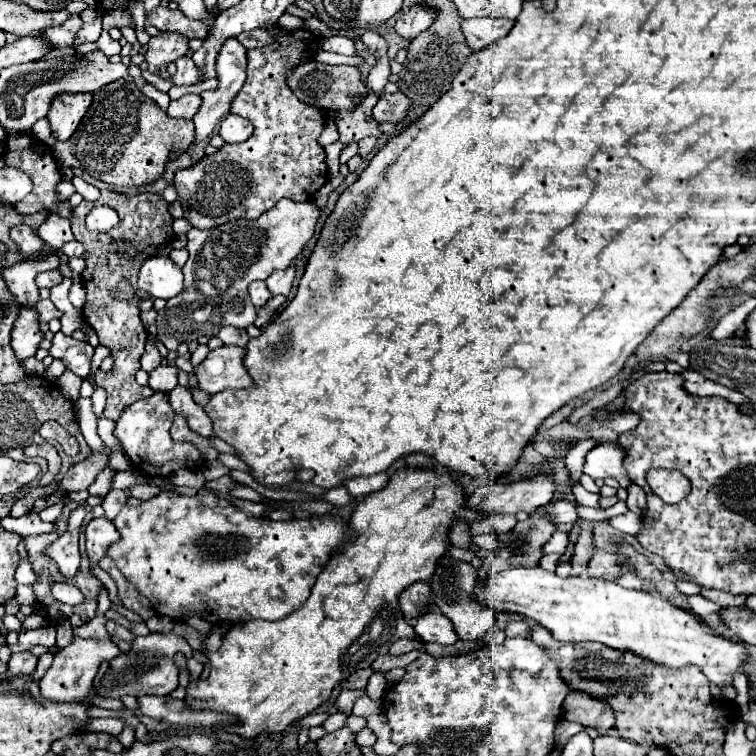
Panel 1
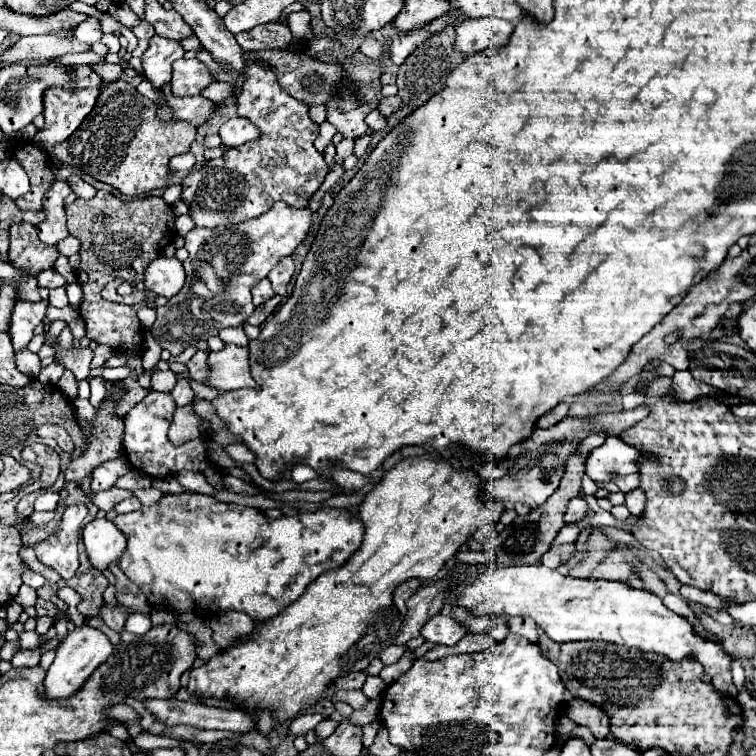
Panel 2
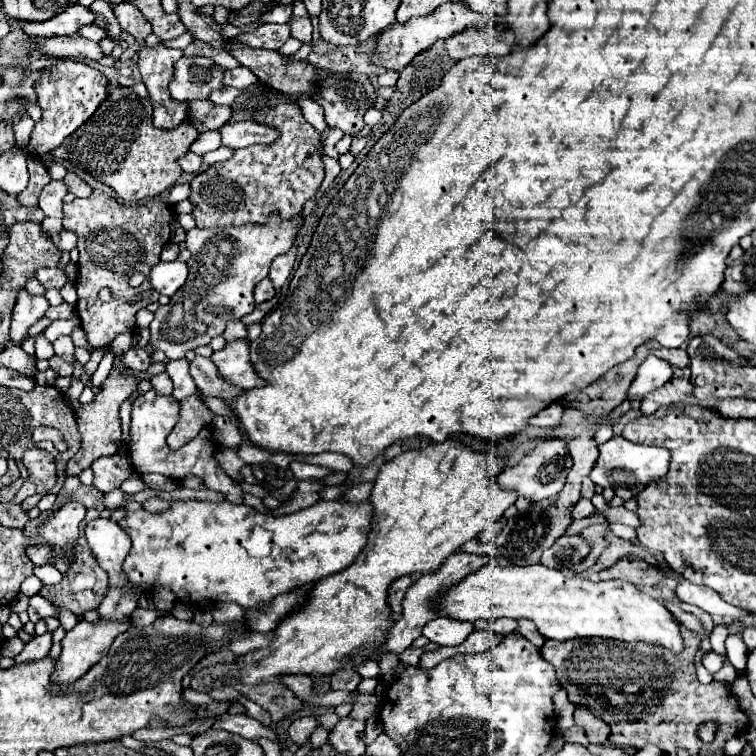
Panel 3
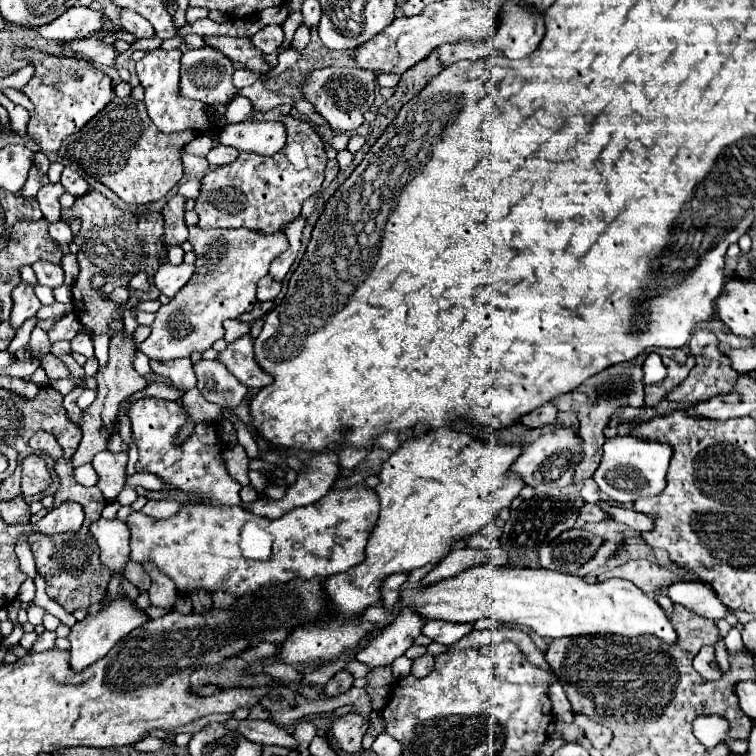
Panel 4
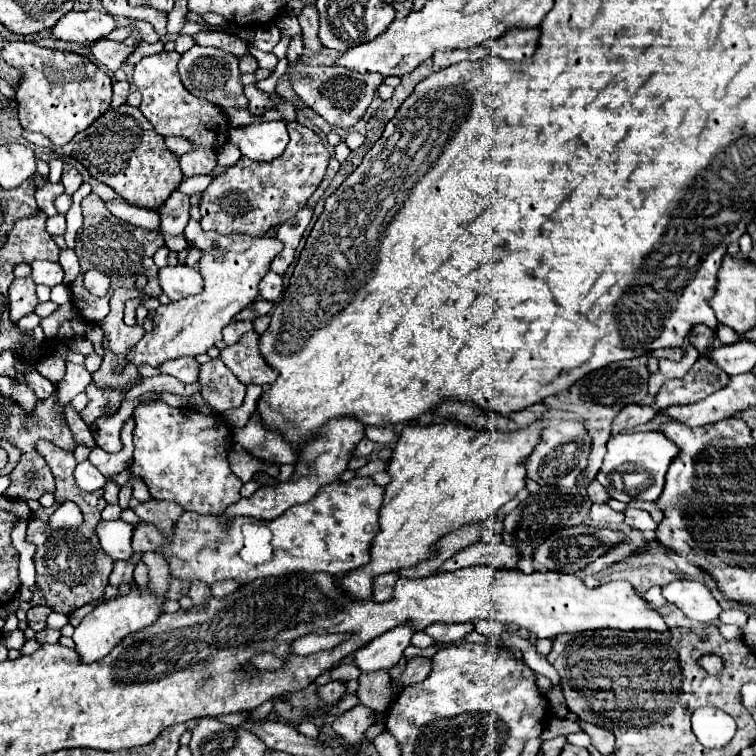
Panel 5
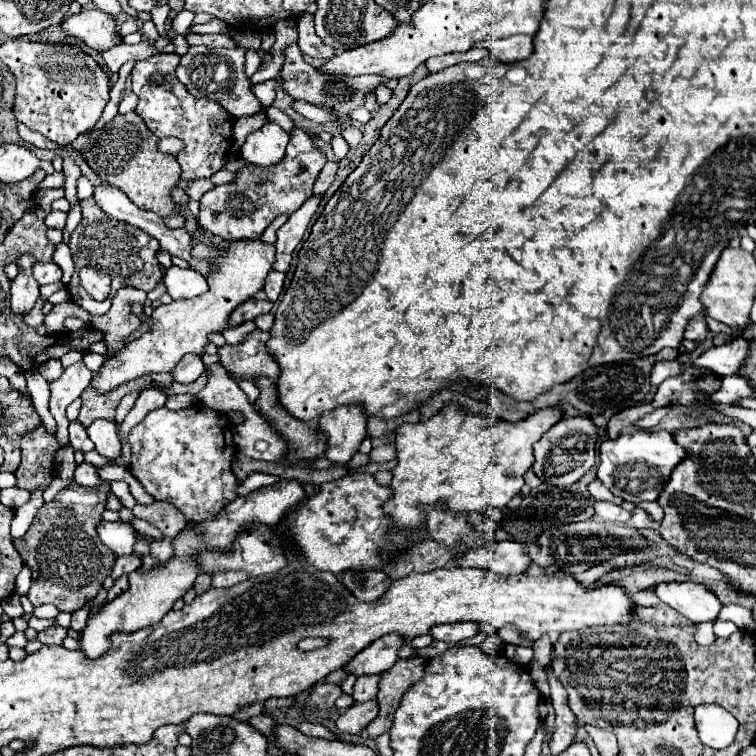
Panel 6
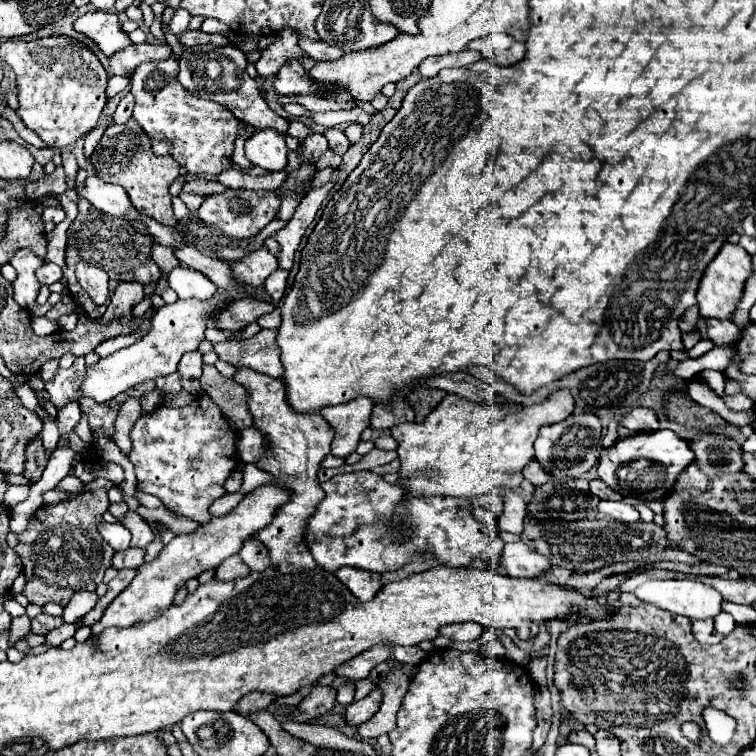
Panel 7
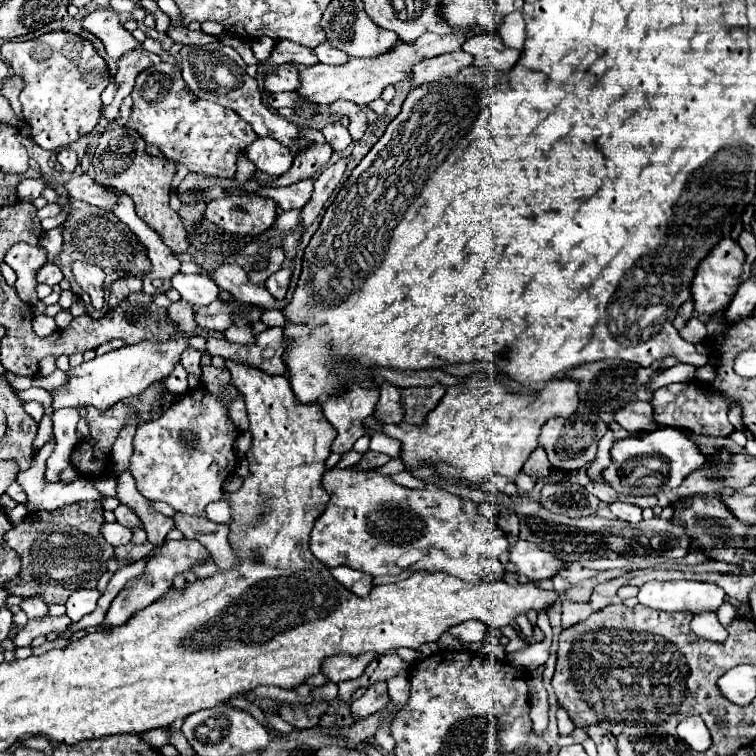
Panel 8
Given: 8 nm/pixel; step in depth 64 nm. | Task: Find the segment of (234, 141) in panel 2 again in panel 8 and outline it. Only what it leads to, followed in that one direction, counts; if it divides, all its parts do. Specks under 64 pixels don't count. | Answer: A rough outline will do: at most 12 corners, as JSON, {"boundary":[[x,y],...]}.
{"boundary":[[270,136],[256,138],[248,160],[268,176],[292,166],[292,154]]}

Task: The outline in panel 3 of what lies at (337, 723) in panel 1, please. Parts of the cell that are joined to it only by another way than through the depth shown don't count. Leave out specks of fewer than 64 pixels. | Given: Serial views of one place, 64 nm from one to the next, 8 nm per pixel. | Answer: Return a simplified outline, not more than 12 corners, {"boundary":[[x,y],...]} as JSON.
{"boundary":[[316,726],[310,736],[312,748],[328,740],[330,730],[324,726]]}

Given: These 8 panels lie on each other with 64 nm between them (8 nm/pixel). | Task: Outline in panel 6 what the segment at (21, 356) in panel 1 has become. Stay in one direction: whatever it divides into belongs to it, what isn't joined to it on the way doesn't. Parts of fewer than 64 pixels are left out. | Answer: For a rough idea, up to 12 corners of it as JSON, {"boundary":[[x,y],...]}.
{"boundary":[[28,254],[16,262],[20,274],[12,280],[12,312],[28,314],[38,300],[32,278],[36,260]]}

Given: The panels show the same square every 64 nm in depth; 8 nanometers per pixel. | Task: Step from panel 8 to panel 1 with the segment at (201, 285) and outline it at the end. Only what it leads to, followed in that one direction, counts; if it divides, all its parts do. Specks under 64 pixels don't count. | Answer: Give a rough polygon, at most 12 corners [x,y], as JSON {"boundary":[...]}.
{"boundary":[[148,258],[138,288],[152,298],[182,292],[182,270],[170,258]]}

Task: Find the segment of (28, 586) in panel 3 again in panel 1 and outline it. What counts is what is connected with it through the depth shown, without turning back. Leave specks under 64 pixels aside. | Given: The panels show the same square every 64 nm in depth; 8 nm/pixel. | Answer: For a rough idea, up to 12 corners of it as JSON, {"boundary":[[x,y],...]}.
{"boundary":[[26,558],[16,568],[18,584],[34,584],[36,574]]}

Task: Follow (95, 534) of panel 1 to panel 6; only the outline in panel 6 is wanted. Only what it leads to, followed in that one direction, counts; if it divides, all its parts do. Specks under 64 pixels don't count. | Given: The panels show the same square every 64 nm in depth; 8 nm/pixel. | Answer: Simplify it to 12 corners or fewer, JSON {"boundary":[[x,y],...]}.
{"boundary":[[100,522],[98,536],[116,556],[134,552],[128,522]]}

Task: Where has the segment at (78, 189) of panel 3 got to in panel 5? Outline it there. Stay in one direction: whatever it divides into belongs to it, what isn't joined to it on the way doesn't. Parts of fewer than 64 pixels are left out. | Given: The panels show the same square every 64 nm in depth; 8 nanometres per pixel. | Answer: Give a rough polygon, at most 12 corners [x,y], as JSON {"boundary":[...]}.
{"boundary":[[64,164],[62,184],[66,186],[66,194],[74,194],[82,184],[82,174]]}

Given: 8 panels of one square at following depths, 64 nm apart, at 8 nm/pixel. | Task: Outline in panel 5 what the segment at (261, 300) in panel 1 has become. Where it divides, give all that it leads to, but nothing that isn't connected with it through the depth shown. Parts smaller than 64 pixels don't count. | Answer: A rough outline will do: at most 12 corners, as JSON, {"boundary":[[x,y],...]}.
{"boundary":[[268,271],[260,280],[260,298],[274,302],[282,292],[282,276]]}

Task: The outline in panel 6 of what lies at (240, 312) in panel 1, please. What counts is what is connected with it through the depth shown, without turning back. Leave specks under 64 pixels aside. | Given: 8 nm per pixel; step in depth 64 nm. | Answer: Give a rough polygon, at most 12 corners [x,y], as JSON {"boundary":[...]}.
{"boundary":[[216,244],[208,292],[158,306],[152,328],[106,360],[98,392],[204,354],[210,334],[262,290],[274,244]]}

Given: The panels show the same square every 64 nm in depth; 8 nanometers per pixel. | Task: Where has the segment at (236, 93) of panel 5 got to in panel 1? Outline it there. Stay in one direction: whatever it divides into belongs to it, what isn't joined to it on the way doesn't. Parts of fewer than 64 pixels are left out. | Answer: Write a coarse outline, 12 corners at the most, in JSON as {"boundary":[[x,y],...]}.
{"boundary":[[190,56],[176,60],[174,84],[196,84],[200,72]]}

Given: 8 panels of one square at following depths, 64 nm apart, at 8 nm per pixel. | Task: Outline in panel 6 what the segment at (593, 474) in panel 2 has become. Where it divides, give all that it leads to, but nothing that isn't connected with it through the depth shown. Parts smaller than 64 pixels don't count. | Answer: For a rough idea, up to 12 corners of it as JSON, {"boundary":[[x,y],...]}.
{"boundary":[[670,432],[600,446],[600,482],[624,502],[658,500],[686,456]]}

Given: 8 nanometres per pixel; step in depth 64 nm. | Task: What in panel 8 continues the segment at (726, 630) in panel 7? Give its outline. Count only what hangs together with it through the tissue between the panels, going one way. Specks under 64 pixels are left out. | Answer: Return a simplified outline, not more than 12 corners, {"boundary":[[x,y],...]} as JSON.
{"boundary":[[730,602],[722,604],[716,612],[724,628],[732,624],[736,612]]}

